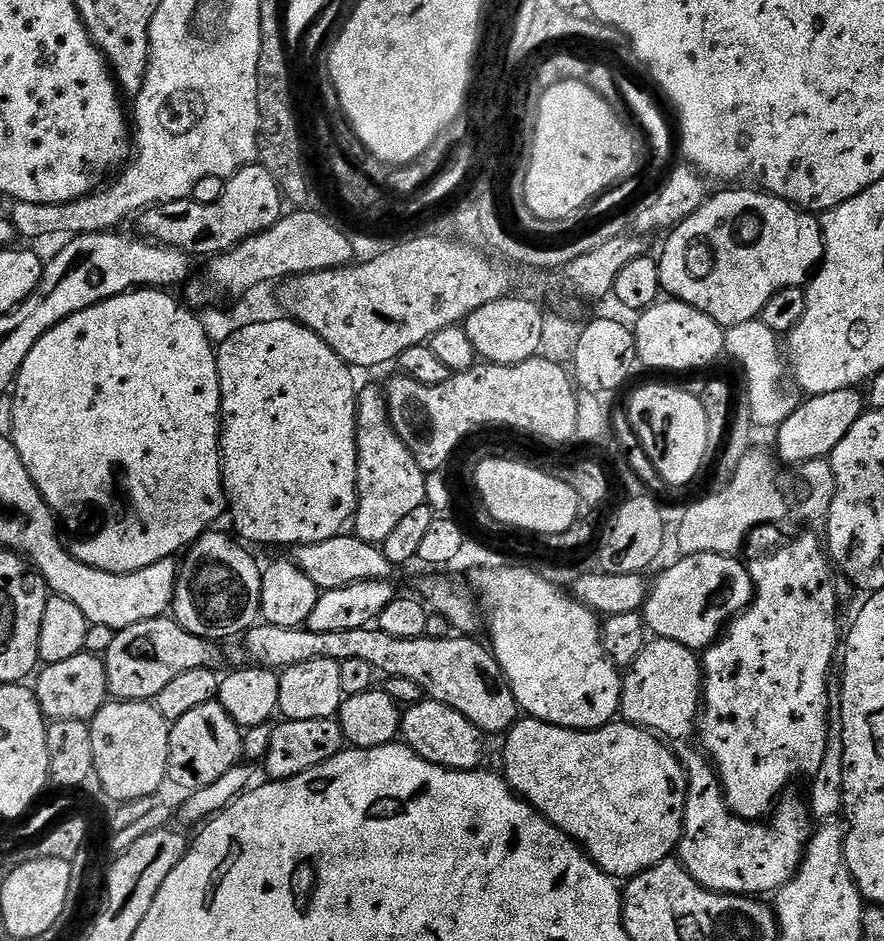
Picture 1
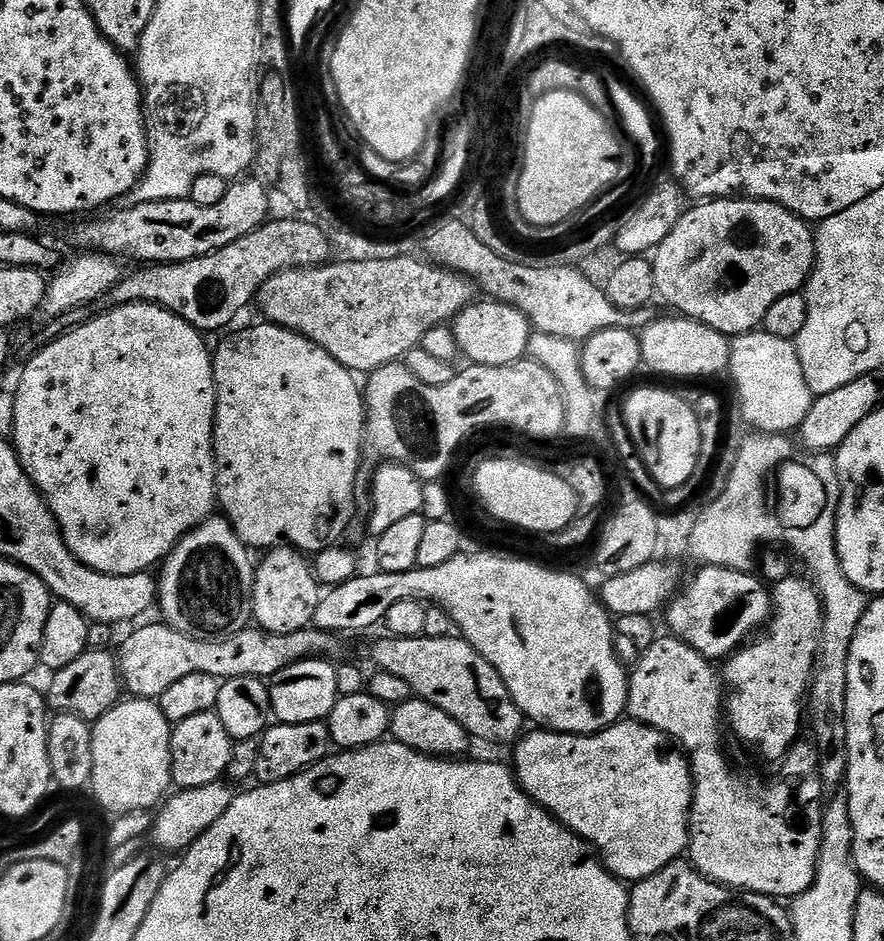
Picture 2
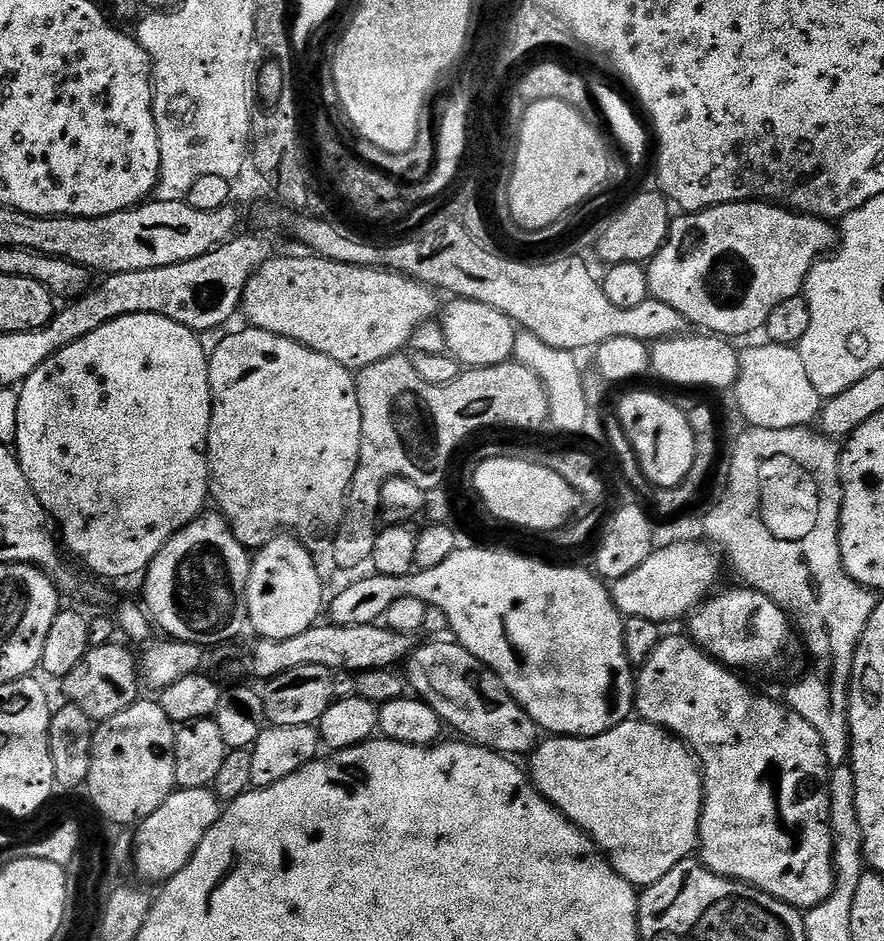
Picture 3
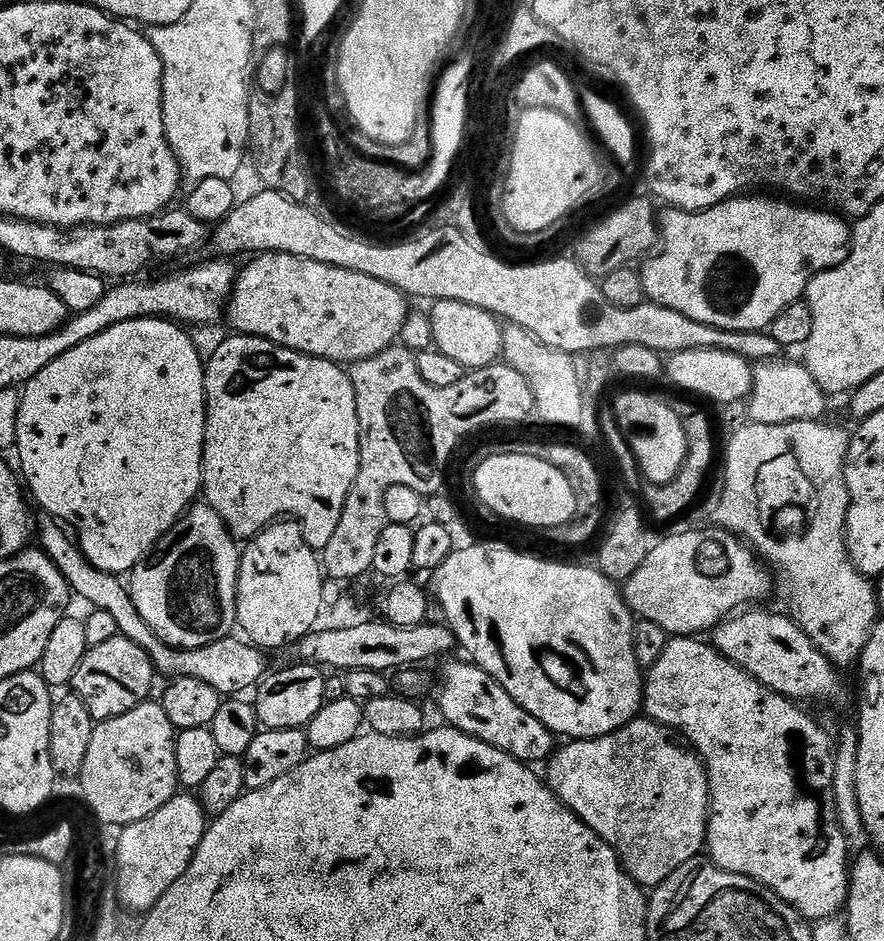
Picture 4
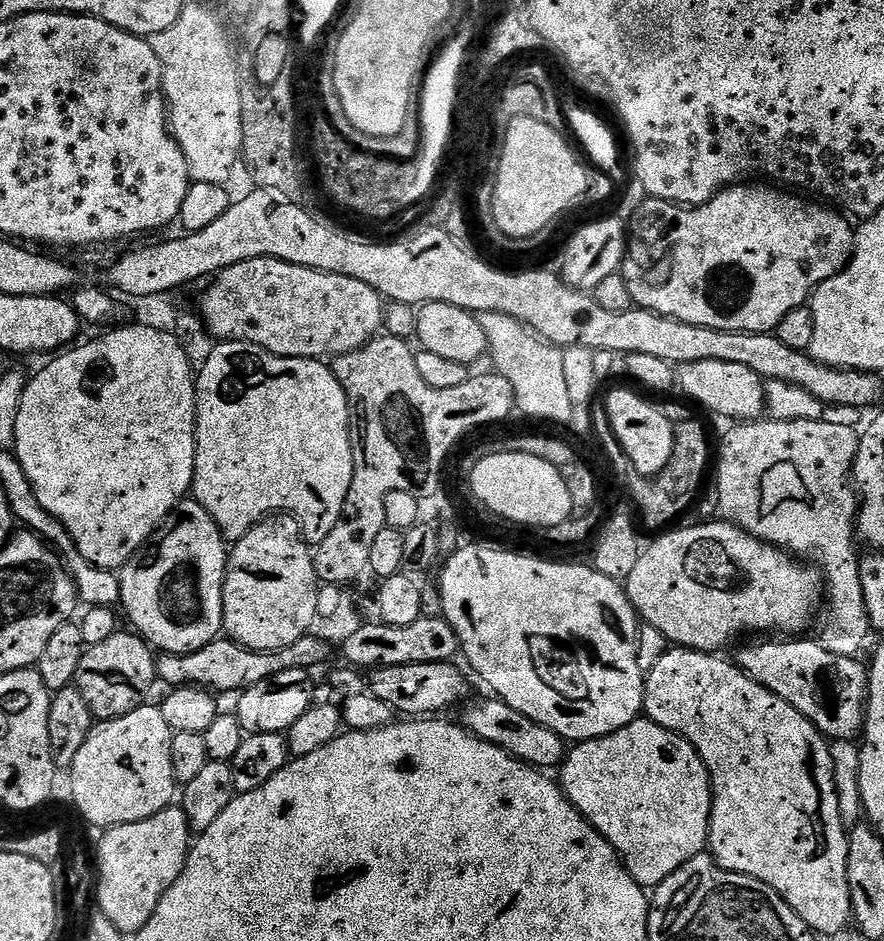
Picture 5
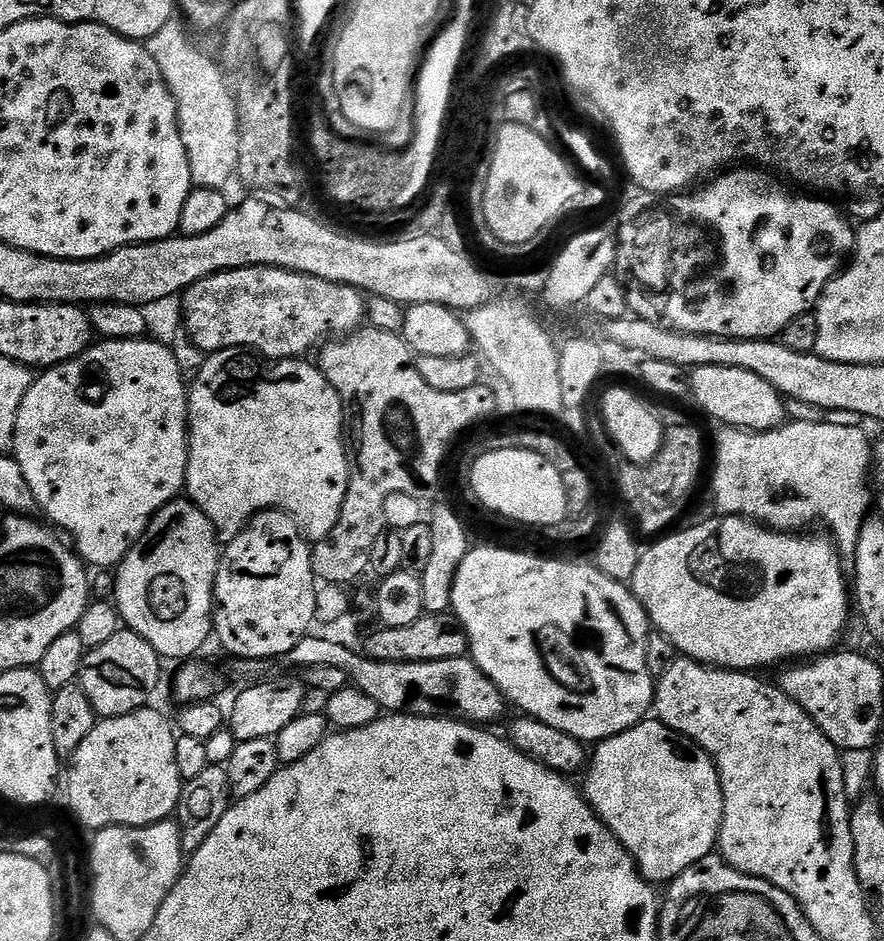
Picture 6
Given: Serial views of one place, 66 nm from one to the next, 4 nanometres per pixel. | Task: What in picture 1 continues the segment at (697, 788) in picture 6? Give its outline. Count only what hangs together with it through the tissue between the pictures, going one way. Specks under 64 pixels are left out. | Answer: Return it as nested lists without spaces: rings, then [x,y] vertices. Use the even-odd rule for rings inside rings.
[[[520,718],[503,740],[502,775],[513,792],[576,841],[608,876],[634,877],[658,866],[658,862],[669,859],[679,849],[680,835],[684,833],[688,774],[681,757],[675,756],[659,735],[627,722],[613,722],[605,728],[580,732],[577,728]]]

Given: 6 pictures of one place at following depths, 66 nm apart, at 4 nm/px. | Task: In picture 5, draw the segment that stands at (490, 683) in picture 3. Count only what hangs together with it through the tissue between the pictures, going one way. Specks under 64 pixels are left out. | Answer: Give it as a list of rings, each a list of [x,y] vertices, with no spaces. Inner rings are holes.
[[[499,698],[491,699],[480,700],[477,704],[469,703],[463,709],[465,710],[463,727],[478,739],[498,746],[503,752],[516,757],[517,760],[523,760],[525,764],[530,764],[537,770],[559,769],[566,755],[565,739],[554,730],[526,718],[526,714],[518,714],[518,710],[511,708],[506,701]]]

